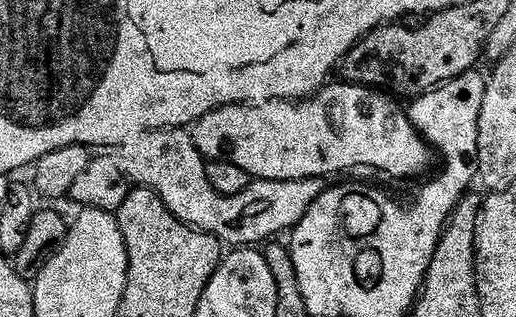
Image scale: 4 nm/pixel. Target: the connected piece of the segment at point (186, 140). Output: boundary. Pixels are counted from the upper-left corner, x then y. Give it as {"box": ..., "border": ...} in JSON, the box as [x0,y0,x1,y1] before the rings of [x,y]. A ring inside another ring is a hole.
{"box":[122,129,326,249],"border":[[[169,129],[167,131],[147,131],[144,135],[134,137],[123,144],[122,162],[124,172],[128,174],[136,187],[149,187],[155,195],[188,227],[195,227],[197,231],[204,231],[220,240],[221,244],[232,249],[239,249],[245,245],[264,245],[280,237],[280,234],[291,232],[306,217],[310,205],[326,189],[324,179],[291,179],[290,181],[266,181],[257,179],[242,193],[234,197],[220,195],[210,189],[210,181],[206,181],[206,163],[191,134],[184,129]]]}

